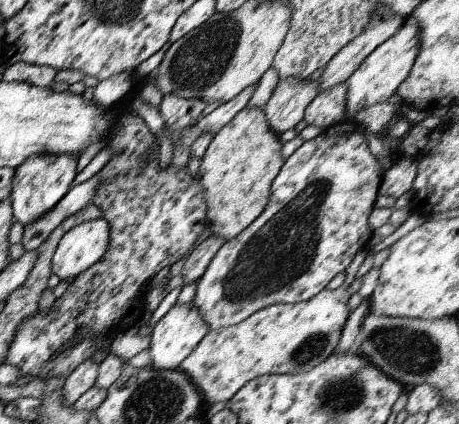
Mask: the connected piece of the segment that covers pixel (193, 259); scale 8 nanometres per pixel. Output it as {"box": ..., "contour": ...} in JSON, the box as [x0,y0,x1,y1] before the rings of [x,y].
{"box":[181,235,225,285],"contour":[[[211,235],[192,250],[181,272],[184,278],[184,285],[195,282],[195,280],[199,280],[203,276],[209,263],[219,252],[225,241],[223,237]]]}

